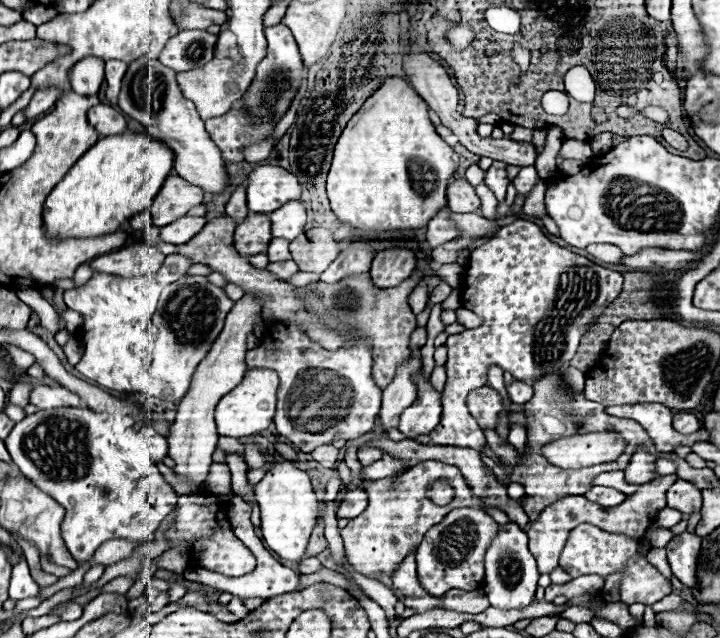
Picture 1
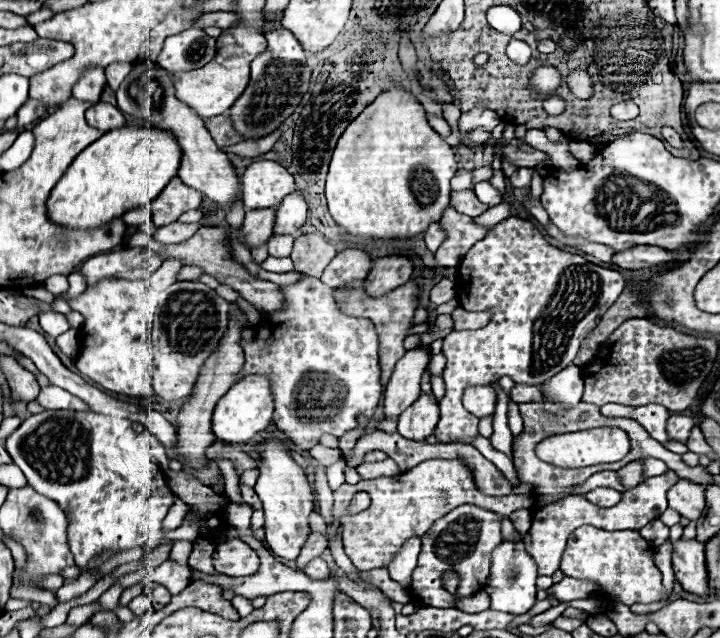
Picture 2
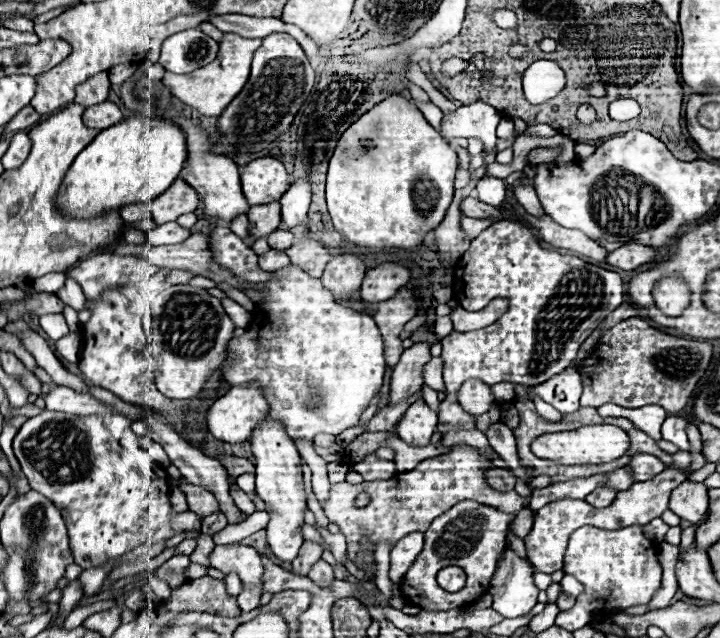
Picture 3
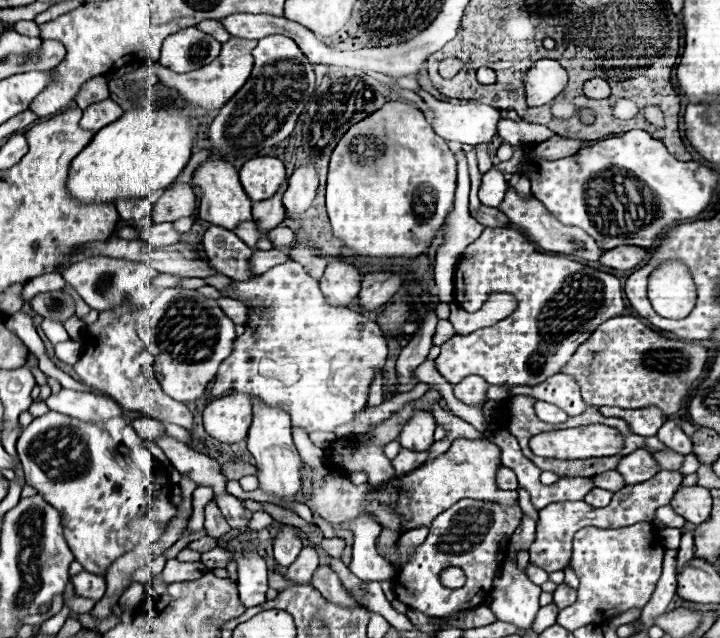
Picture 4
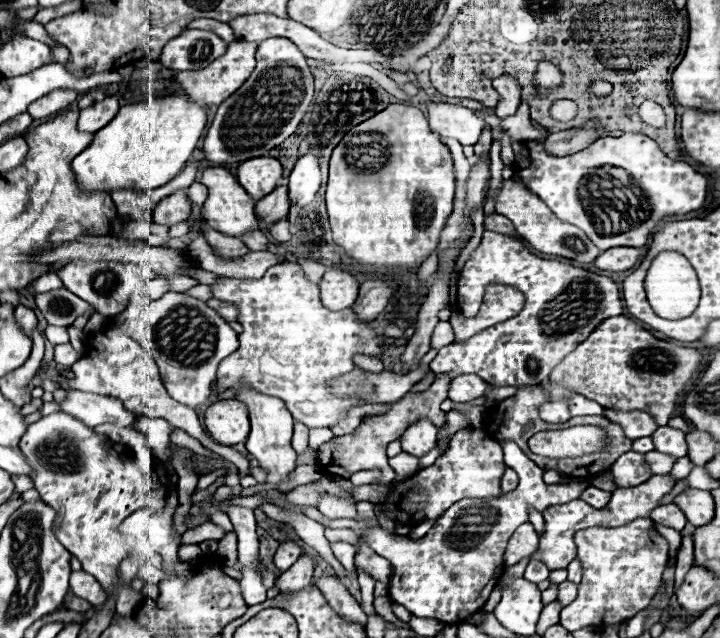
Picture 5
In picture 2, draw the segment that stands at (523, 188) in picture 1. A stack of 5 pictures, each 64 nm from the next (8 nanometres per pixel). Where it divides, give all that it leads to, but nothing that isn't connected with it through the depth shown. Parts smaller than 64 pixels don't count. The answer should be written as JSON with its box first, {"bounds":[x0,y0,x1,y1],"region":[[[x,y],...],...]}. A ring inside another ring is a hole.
{"bounds":[508,168,534,188],"region":[[[518,168],[508,180],[512,184],[512,188],[530,188],[530,180],[532,180],[534,170],[532,168]]]}

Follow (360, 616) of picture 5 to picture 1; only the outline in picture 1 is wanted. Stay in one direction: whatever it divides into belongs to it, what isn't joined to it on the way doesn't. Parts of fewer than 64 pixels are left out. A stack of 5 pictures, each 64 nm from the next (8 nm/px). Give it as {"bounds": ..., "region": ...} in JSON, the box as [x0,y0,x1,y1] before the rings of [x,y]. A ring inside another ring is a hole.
{"bounds":[300,558,322,574],"region":[[[304,558],[304,560],[300,560],[300,572],[302,574],[314,574],[314,572],[318,572],[322,568],[322,564],[320,564],[320,560],[318,558]]]}

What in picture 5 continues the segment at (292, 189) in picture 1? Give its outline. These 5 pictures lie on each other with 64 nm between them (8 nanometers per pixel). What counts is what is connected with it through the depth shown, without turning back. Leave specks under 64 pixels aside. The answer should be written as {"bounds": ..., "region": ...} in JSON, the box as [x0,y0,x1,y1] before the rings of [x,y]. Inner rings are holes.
{"bounds":[236,156,282,200],"region":[[[266,156],[246,160],[244,164],[240,164],[236,176],[254,200],[262,200],[264,196],[274,192],[276,186],[282,182],[282,164],[276,158]]]}

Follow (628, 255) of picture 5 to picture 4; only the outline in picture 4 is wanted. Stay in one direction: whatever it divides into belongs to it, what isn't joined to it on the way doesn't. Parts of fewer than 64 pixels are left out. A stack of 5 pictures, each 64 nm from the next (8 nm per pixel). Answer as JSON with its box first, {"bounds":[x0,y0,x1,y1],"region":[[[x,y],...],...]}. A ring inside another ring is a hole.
{"bounds":[600,246,648,270],"region":[[[620,246],[620,248],[612,248],[612,250],[604,252],[602,258],[600,258],[600,262],[604,266],[616,268],[616,270],[630,270],[630,268],[638,266],[646,256],[648,256],[648,250],[646,248]]]}

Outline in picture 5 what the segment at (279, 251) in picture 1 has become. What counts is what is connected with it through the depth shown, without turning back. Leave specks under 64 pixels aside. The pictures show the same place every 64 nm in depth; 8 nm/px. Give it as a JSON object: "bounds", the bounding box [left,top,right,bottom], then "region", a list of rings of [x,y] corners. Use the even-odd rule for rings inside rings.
{"bounds":[270,220,292,244],"region":[[[280,220],[280,224],[274,224],[274,226],[270,228],[270,234],[272,234],[272,238],[274,238],[274,240],[278,240],[280,244],[282,244],[282,242],[288,242],[288,240],[292,238],[288,220]]]}

